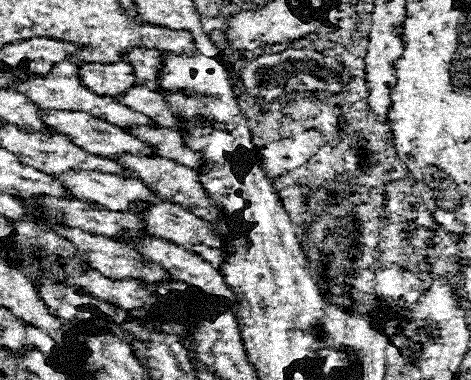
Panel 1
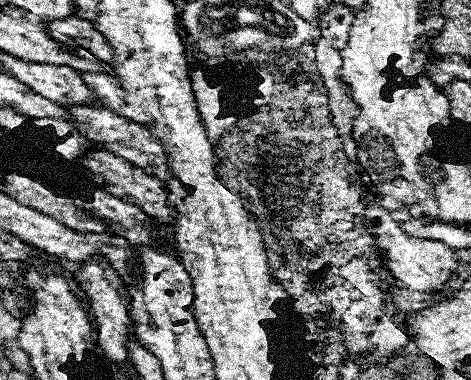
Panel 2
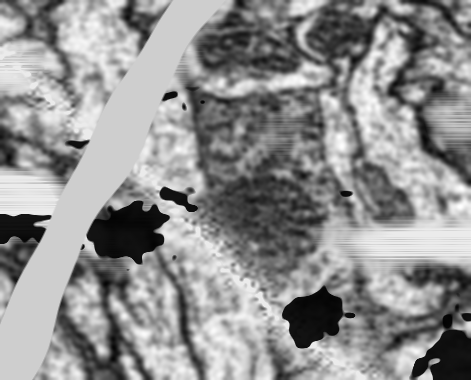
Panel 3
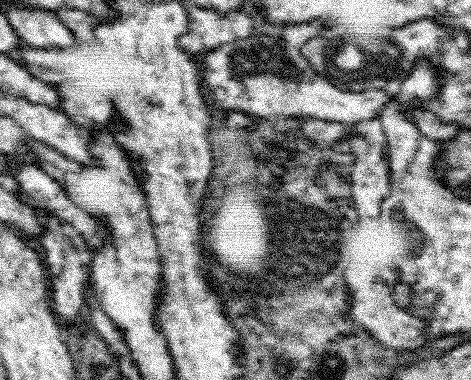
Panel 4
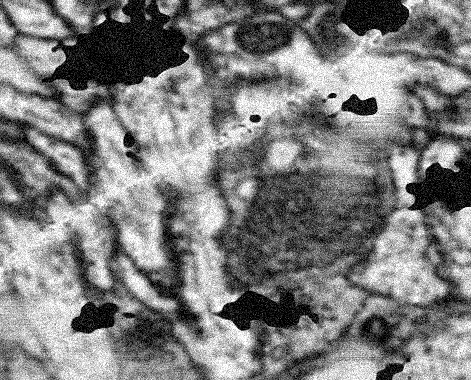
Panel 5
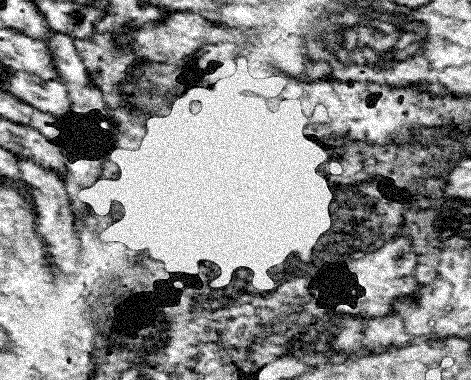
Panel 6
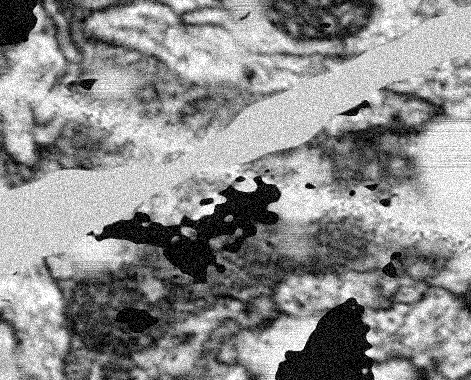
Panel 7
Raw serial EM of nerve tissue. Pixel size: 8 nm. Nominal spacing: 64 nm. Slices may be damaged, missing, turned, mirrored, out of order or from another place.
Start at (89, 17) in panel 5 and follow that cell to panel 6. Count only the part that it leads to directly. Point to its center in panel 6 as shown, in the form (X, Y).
(74, 20)

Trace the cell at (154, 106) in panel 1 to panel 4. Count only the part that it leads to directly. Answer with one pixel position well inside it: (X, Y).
(55, 66)

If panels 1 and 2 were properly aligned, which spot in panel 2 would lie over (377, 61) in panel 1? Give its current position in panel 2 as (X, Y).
(327, 16)

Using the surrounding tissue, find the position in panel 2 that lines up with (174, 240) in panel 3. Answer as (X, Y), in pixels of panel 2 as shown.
(184, 223)

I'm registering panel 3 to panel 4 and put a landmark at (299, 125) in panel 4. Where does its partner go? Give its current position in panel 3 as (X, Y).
(276, 106)

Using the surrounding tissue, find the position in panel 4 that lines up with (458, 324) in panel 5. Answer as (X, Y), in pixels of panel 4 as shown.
(413, 367)

